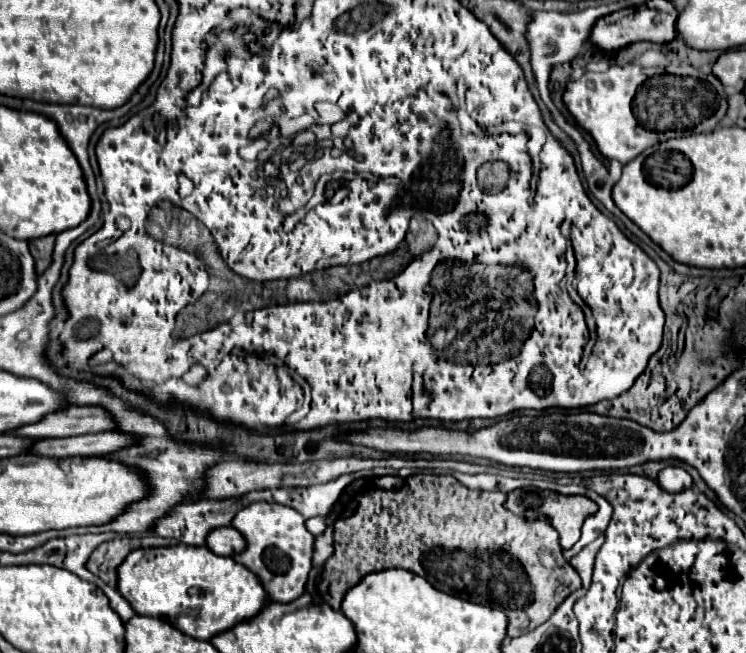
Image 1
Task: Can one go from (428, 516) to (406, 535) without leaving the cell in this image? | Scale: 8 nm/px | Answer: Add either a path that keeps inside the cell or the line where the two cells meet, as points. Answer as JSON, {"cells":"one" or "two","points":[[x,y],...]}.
{"cells":"one","points":[[415,525]]}

